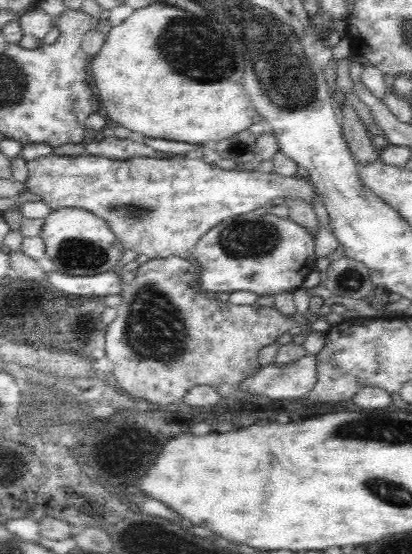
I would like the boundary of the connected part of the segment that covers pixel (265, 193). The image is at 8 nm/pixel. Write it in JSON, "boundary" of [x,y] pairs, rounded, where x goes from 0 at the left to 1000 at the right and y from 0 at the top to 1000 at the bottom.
{"boundary":[[[129,274],[109,282],[90,283],[87,289],[66,291],[66,321],[58,325],[58,338],[63,347],[75,347],[75,350],[90,350],[95,357],[109,368],[124,374],[129,383],[138,383],[138,377],[148,375],[194,375],[197,379],[209,379],[211,383],[226,384],[226,390],[235,390],[245,397],[260,403],[260,408],[269,413],[269,419],[282,426],[282,431],[294,439],[299,451],[318,451],[328,458],[347,458],[357,462],[362,469],[376,466],[400,466],[408,462],[432,462],[442,468],[464,464],[471,457],[476,440],[483,433],[512,415],[527,404],[536,404],[536,399],[566,394],[568,390],[585,390],[602,383],[614,383],[619,375],[638,374],[641,368],[658,365],[660,357],[670,354],[692,357],[706,352],[721,352],[721,356],[740,356],[750,366],[757,368],[757,361],[769,356],[772,350],[762,345],[762,336],[752,327],[740,327],[731,319],[689,319],[677,316],[665,309],[660,312],[633,312],[631,309],[590,309],[583,301],[573,301],[566,307],[544,307],[541,303],[529,303],[524,298],[502,296],[488,287],[488,282],[468,282],[468,285],[434,285],[434,282],[408,282],[408,285],[386,283],[328,283],[311,285],[311,289],[267,289],[265,283],[243,283],[218,278],[194,278],[192,282],[138,282]]]}

